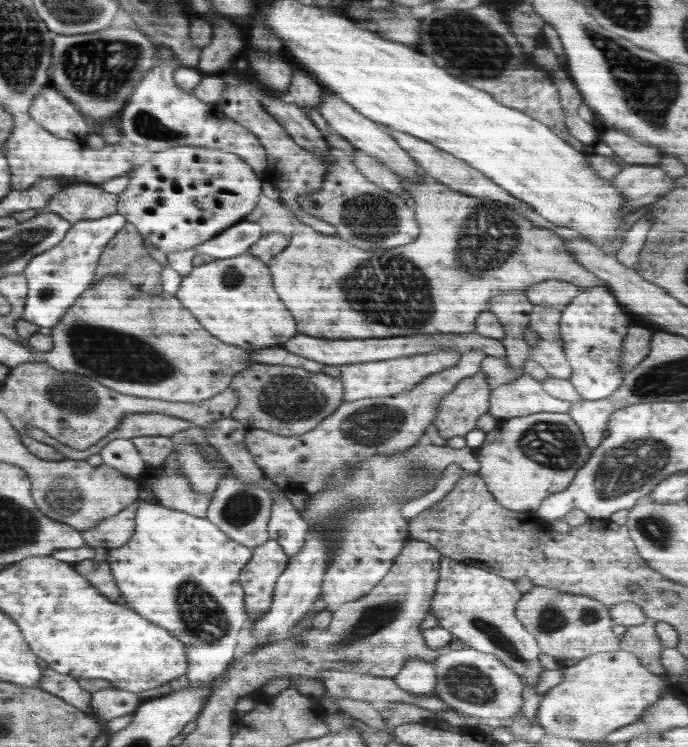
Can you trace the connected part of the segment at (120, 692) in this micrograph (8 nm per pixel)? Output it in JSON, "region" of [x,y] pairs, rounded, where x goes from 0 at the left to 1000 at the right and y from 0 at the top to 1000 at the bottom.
{"region":[[[163,917],[142,926],[134,926],[134,934],[131,934],[131,945],[135,952],[153,965],[186,957],[198,952],[202,944],[201,929]]]}

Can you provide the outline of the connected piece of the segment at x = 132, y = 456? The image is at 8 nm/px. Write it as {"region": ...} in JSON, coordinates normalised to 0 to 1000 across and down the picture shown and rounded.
{"region":[[[166,588],[145,602],[144,609],[151,621],[179,632],[189,640],[198,640],[212,632],[206,609],[201,598],[192,593],[192,588]]]}

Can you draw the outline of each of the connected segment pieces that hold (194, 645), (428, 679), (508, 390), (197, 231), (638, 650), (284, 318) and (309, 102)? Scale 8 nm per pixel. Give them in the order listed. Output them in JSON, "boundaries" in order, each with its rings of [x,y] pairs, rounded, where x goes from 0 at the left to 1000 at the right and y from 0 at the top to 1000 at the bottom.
{"boundaries":[[[[203,671],[203,676],[198,679],[198,687],[195,691],[196,710],[189,723],[180,731],[174,734],[157,735],[154,751],[160,756],[160,764],[166,770],[166,778],[174,788],[176,798],[183,801],[183,809],[189,814],[195,814],[198,819],[203,819],[206,825],[212,825],[218,833],[241,841],[247,845],[253,853],[259,853],[259,857],[267,861],[267,869],[270,869],[270,880],[273,880],[273,897],[270,897],[270,906],[273,906],[275,916],[282,918],[297,918],[297,916],[305,916],[308,910],[317,908],[326,902],[326,897],[331,894],[336,886],[343,881],[340,870],[346,861],[343,859],[343,851],[346,851],[347,843],[359,837],[358,815],[355,815],[355,788],[347,778],[349,763],[358,758],[358,754],[366,747],[368,734],[360,734],[342,723],[337,723],[333,718],[328,718],[314,701],[308,701],[299,693],[286,693],[278,691],[270,685],[260,685],[250,680],[241,680],[240,677],[227,673],[215,673],[215,671]]],[[[593,881],[590,892],[571,909],[581,924],[599,932],[628,932],[634,924],[632,892],[605,881]]],[[[760,501],[746,511],[714,522],[709,552],[728,565],[782,552],[823,553],[830,538],[799,530],[786,511]]],[[[257,195],[247,197],[244,199],[235,199],[233,203],[219,205],[205,210],[198,224],[192,228],[192,234],[189,234],[189,242],[186,242],[186,249],[173,261],[170,261],[170,285],[177,286],[185,297],[190,297],[201,308],[208,320],[219,324],[221,328],[227,329],[240,341],[244,339],[253,339],[259,336],[267,336],[273,333],[281,333],[288,328],[294,328],[310,317],[315,316],[328,305],[334,305],[337,300],[352,296],[358,286],[363,286],[372,273],[375,273],[375,262],[381,257],[381,238],[369,233],[366,224],[349,210],[336,203],[328,203],[317,199],[305,199],[292,195]]],[[[940,829],[927,838],[910,839],[910,845],[900,853],[901,869],[917,873],[945,900],[958,906],[971,902],[959,886],[959,876],[967,865],[953,850],[953,831]]],[[[352,340],[339,345],[310,348],[304,353],[282,357],[279,364],[263,372],[254,399],[288,428],[291,436],[328,461],[363,469],[392,465],[410,465],[414,458],[430,450],[430,431],[424,420],[398,391],[391,357],[381,347],[366,340]]],[[[433,88],[426,92],[424,110],[413,131],[436,142],[440,149],[451,150],[451,147],[462,147],[468,120],[462,110],[445,94]]]]}

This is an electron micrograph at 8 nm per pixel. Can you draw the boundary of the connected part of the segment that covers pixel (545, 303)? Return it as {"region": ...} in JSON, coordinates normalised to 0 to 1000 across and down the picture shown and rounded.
{"region":[[[799,375],[767,386],[763,392],[766,394],[767,406],[775,410],[817,418],[837,399],[843,388],[844,386],[831,380]]]}

